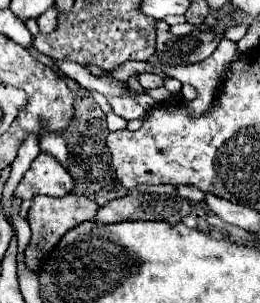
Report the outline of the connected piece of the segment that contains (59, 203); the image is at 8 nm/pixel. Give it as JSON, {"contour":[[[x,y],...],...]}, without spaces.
{"contour":[[[64,195],[64,197],[34,197],[30,211],[28,211],[28,225],[32,229],[32,239],[24,251],[24,263],[30,271],[38,273],[44,265],[44,261],[48,259],[48,255],[52,253],[52,249],[58,245],[58,241],[64,237],[64,233],[68,233],[70,229],[74,229],[76,225],[94,219],[98,205],[88,199],[88,197],[78,197],[78,195]]]}

